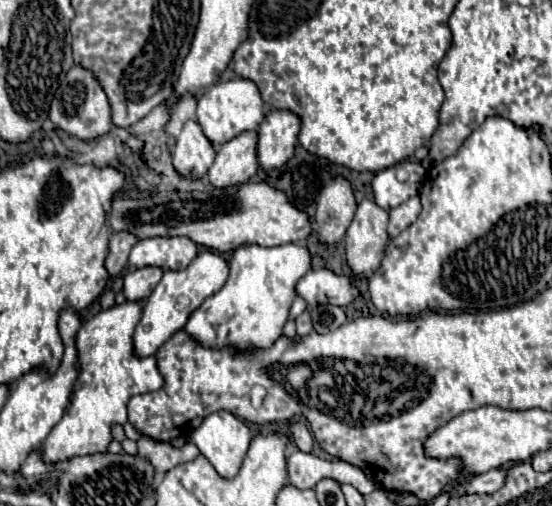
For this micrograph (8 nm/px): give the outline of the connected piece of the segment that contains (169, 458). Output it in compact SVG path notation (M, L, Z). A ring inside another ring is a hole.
M142 437L138 441L138 453L146 459L150 459L150 465L158 471L158 473L166 473L170 471L170 467L176 467L178 463L188 463L190 459L198 457L198 447L188 441L184 447L172 447L170 443L162 443L150 437Z

